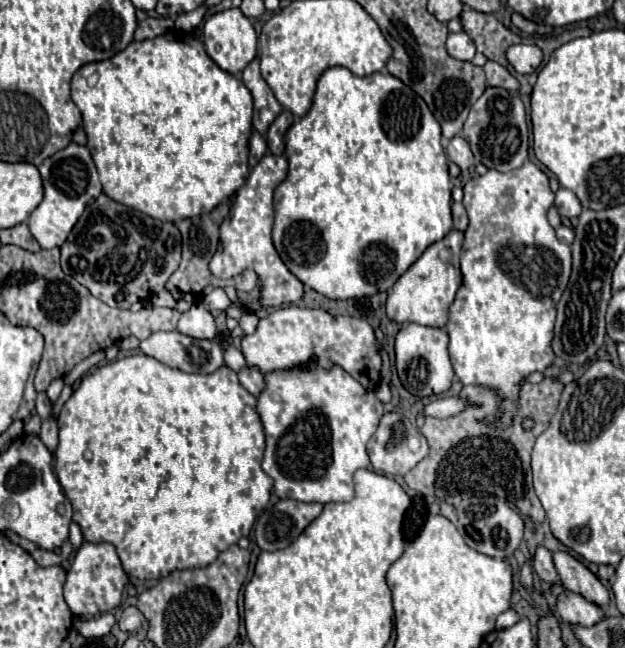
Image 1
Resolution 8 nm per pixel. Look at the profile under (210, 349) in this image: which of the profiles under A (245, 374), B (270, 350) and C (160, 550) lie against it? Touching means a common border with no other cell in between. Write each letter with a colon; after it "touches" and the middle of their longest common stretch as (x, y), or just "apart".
A: apart
B: apart
C: touches (178, 369)

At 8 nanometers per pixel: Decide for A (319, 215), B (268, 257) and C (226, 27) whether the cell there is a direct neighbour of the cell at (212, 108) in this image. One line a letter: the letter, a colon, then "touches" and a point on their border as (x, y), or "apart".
A: apart
B: touches (242, 184)
C: touches (213, 60)

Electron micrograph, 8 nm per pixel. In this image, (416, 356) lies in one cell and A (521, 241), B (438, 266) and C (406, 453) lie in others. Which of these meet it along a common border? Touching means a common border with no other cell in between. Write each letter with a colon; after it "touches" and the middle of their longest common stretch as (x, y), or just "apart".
A: touches (448, 353)
B: touches (422, 324)
C: apart

